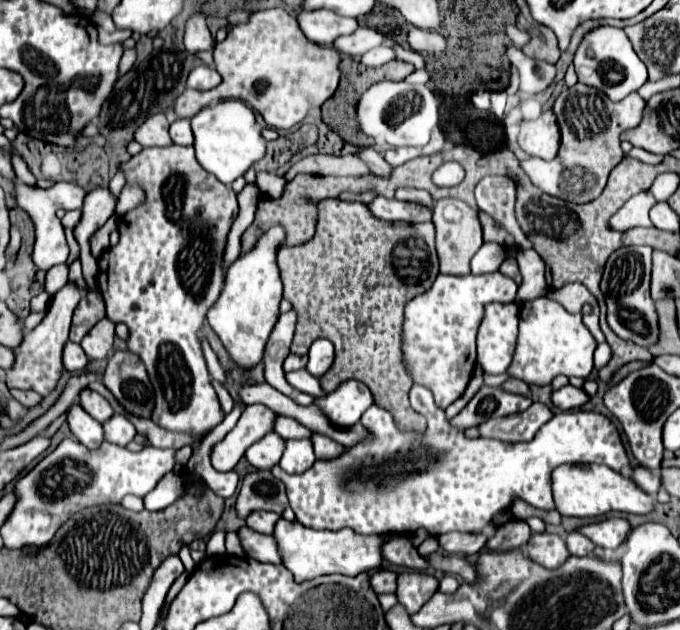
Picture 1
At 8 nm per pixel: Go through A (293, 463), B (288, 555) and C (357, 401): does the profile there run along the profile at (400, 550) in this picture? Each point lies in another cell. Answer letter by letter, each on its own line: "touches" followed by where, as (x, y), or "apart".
A: apart
B: touches (381, 554)
C: apart

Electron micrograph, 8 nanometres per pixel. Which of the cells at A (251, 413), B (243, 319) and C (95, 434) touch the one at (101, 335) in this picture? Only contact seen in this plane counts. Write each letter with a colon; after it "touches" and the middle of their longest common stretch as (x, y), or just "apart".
A: apart
B: apart
C: apart

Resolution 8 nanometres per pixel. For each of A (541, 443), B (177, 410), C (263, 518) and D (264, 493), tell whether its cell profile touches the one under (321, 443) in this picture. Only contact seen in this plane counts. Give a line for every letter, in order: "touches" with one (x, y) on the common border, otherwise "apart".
A: touches (332, 458)
B: apart
C: apart
D: apart

